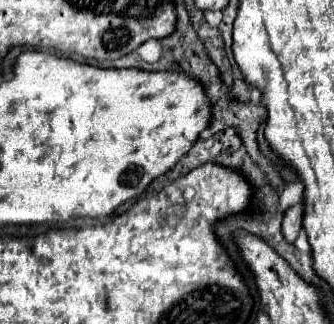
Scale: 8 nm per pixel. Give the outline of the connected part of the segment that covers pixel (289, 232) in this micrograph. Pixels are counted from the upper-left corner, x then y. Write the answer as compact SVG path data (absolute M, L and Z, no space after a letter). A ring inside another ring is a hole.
M303 202L291 206L283 214L283 236L287 242L295 242L295 238L301 230L301 220L303 220Z

